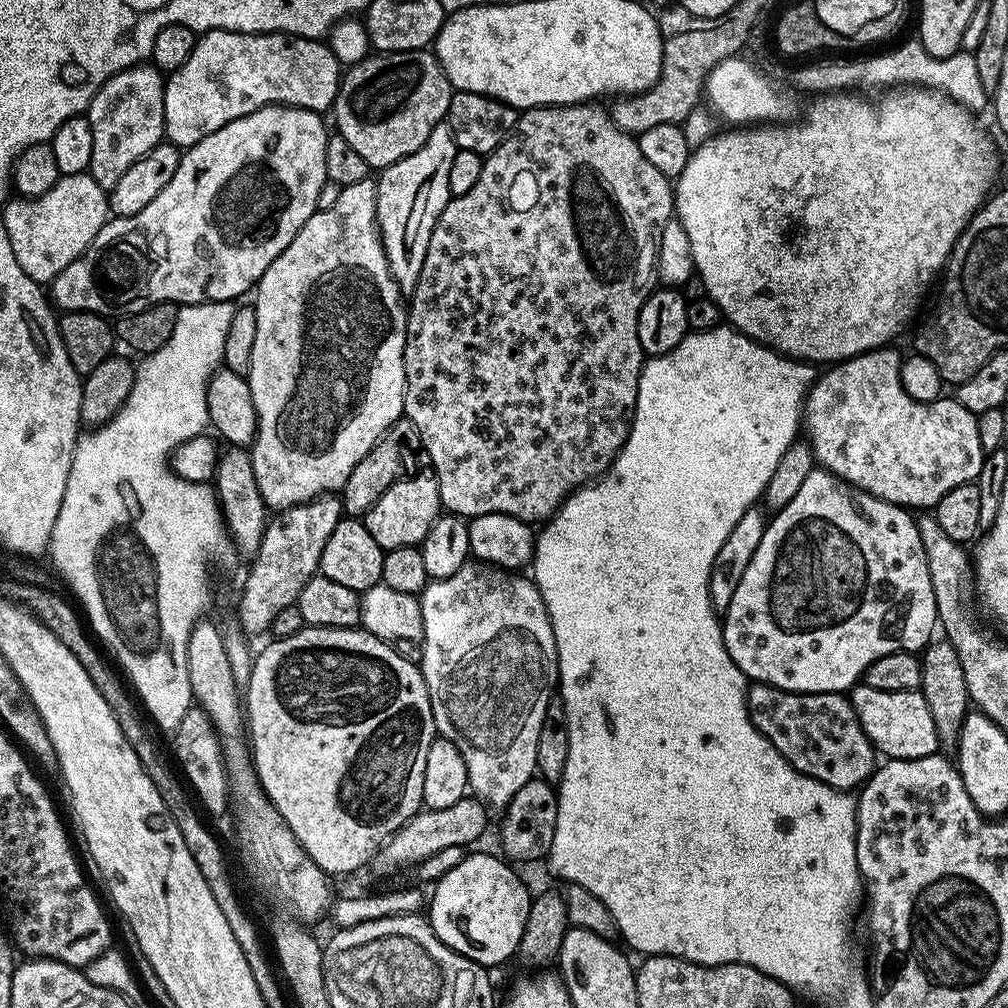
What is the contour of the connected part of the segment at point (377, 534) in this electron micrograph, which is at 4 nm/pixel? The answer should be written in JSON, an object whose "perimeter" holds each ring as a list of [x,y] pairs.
{"perimeter":[[[405,475],[394,486],[390,486],[390,490],[386,490],[386,494],[382,494],[382,498],[378,498],[378,502],[374,502],[371,510],[362,517],[366,530],[370,530],[374,542],[378,542],[380,548],[387,550],[424,543],[430,526],[442,512],[438,482],[435,475],[427,475]]]}

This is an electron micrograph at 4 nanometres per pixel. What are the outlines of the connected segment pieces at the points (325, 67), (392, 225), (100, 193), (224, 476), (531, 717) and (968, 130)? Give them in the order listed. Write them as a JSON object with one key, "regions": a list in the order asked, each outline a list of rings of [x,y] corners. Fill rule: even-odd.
{"regions":[[[[210,28],[197,39],[194,50],[177,72],[167,77],[164,85],[164,135],[167,143],[181,150],[192,148],[202,138],[222,130],[230,122],[248,116],[267,104],[286,104],[289,108],[305,108],[327,113],[335,105],[340,89],[342,65],[331,47],[320,40],[289,36],[287,32],[231,32]]],[[[447,123],[439,124],[434,126],[430,138],[426,138],[426,142],[418,151],[383,169],[376,180],[376,225],[380,227],[380,241],[401,293],[411,294],[422,274],[422,262],[430,246],[430,234],[434,234],[434,226],[450,199],[450,166],[454,163],[457,150]]],[[[79,172],[69,176],[61,176],[59,182],[50,186],[46,194],[31,198],[12,198],[3,205],[2,222],[6,226],[6,234],[10,238],[10,250],[14,250],[14,258],[18,258],[18,266],[26,270],[26,274],[37,284],[44,286],[53,280],[70,262],[74,262],[94,242],[98,230],[110,219],[108,192],[88,172]]],[[[225,447],[220,454],[220,461],[216,464],[214,477],[214,491],[220,502],[220,513],[224,516],[224,526],[228,535],[232,537],[232,546],[237,553],[255,557],[258,546],[268,529],[270,509],[265,504],[262,494],[258,490],[258,482],[254,478],[252,457],[245,449]]],[[[469,562],[463,564],[454,574],[450,574],[450,578],[432,580],[420,593],[418,599],[424,627],[422,641],[424,653],[418,656],[418,663],[424,673],[426,690],[430,694],[430,706],[434,714],[436,731],[443,739],[454,742],[454,746],[458,746],[462,754],[462,762],[466,762],[471,795],[487,805],[489,809],[503,810],[508,807],[514,794],[522,790],[522,786],[526,786],[526,782],[530,782],[537,775],[535,754],[538,751],[539,731],[542,730],[543,715],[546,714],[547,704],[554,697],[560,682],[560,655],[556,649],[554,630],[548,620],[548,611],[542,594],[527,575],[513,574],[511,571],[489,566],[483,562]]],[[[900,86],[885,91],[876,105],[860,96],[863,95],[848,90],[817,95],[805,124],[776,122],[771,126],[721,131],[689,155],[686,170],[682,170],[674,184],[674,216],[686,226],[690,248],[694,250],[695,275],[704,283],[703,291],[720,307],[725,321],[736,331],[793,360],[839,362],[891,345],[892,339],[911,322],[932,279],[934,284],[943,273],[957,238],[988,199],[993,191],[992,183],[1000,172],[1000,156],[991,138],[976,125],[972,117],[975,115],[943,92],[934,88]]]]}

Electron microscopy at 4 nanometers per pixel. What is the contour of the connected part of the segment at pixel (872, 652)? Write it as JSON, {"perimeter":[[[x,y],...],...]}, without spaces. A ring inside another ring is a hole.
{"perimeter":[[[814,470],[806,482],[802,482],[798,494],[790,498],[790,502],[781,512],[775,513],[768,521],[768,529],[762,534],[762,542],[758,542],[758,550],[754,550],[754,558],[750,558],[750,566],[746,566],[746,574],[742,574],[742,582],[738,582],[738,590],[734,590],[734,598],[730,598],[728,611],[723,613],[724,645],[730,658],[742,670],[749,681],[757,684],[769,684],[791,692],[842,692],[861,683],[864,671],[870,669],[882,658],[895,652],[919,653],[928,647],[937,631],[936,603],[934,602],[934,586],[930,582],[930,570],[926,562],[926,550],[922,546],[922,538],[918,534],[918,526],[913,513],[898,504],[874,498],[860,488],[850,487],[844,480],[839,480],[833,472]]]}

